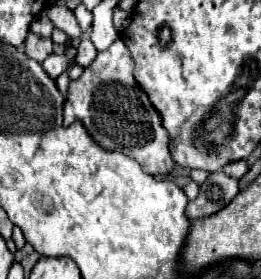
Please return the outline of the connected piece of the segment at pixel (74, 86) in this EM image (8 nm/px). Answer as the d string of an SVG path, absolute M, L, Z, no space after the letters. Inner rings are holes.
M116 40L110 48L98 52L84 74L68 86L68 96L64 102L64 126L80 120L88 134L102 148L124 152L152 176L168 174L174 168L168 150L168 134L164 134L156 108L148 102L148 96L134 80L132 68L130 52L122 40Z

